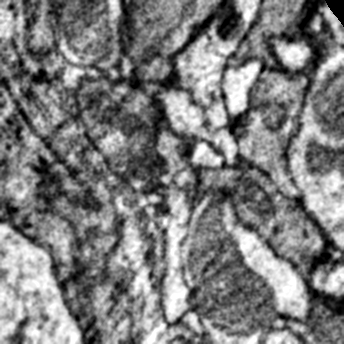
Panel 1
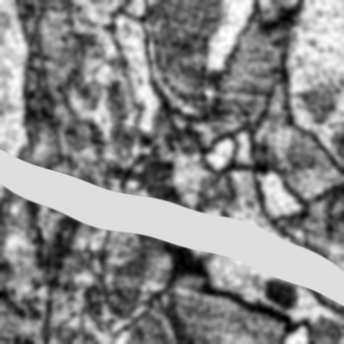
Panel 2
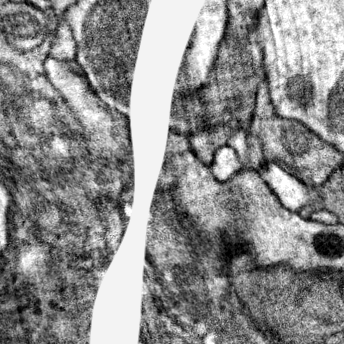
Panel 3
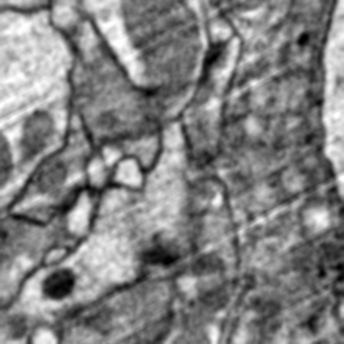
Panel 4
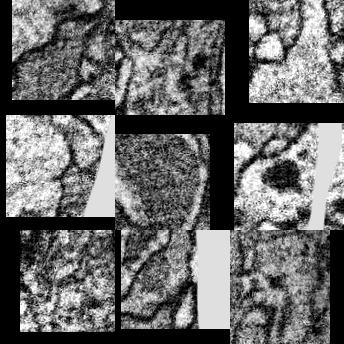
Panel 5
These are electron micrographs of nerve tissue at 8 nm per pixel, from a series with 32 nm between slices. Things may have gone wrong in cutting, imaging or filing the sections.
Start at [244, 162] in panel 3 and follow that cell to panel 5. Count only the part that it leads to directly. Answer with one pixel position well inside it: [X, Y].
[254, 25]

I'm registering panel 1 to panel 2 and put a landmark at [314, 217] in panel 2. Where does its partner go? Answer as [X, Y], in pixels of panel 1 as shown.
[262, 54]

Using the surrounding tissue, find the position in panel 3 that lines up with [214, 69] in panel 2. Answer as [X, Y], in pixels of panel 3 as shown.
[200, 83]

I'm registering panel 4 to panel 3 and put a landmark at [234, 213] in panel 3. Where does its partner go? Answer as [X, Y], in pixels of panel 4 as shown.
[138, 223]

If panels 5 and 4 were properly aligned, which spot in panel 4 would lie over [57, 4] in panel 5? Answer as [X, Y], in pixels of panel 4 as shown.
[146, 246]

